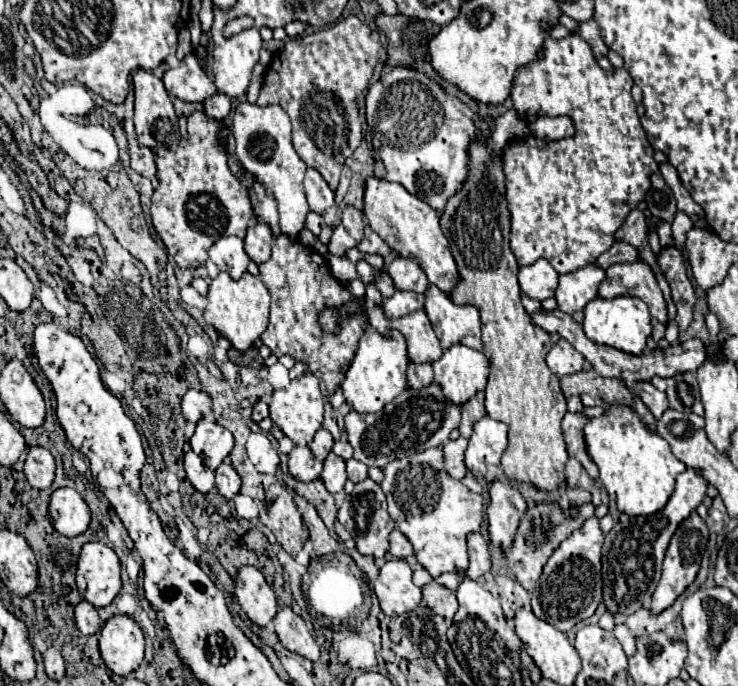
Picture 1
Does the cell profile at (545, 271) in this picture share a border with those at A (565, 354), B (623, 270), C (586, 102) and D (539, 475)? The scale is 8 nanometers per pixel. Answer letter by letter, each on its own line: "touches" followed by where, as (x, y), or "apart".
A: apart
B: apart
C: touches (543, 258)
D: touches (517, 280)

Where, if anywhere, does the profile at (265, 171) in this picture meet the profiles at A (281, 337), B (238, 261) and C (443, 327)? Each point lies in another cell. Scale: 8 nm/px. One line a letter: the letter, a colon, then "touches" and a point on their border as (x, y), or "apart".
A: touches (288, 236)
B: apart
C: apart

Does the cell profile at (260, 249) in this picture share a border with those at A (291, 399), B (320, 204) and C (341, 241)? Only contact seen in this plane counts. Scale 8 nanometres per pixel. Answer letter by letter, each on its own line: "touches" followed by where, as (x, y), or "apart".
A: apart
B: apart
C: apart

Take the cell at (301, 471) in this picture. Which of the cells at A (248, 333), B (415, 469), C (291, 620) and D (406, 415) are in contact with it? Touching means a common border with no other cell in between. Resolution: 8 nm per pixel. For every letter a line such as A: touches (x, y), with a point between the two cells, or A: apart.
A: apart
B: apart
C: apart
D: apart

